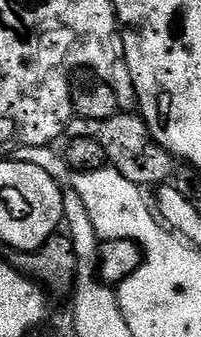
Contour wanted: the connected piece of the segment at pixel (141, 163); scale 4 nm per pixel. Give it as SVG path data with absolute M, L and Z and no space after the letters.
M117 114L105 120L76 118L70 125L70 132L72 136L90 138L98 142L98 146L104 151L105 161L115 168L118 174L122 174L122 178L130 182L141 186L147 186L147 184L159 186L173 175L173 156L154 139L150 130L144 125L143 116L139 114Z

